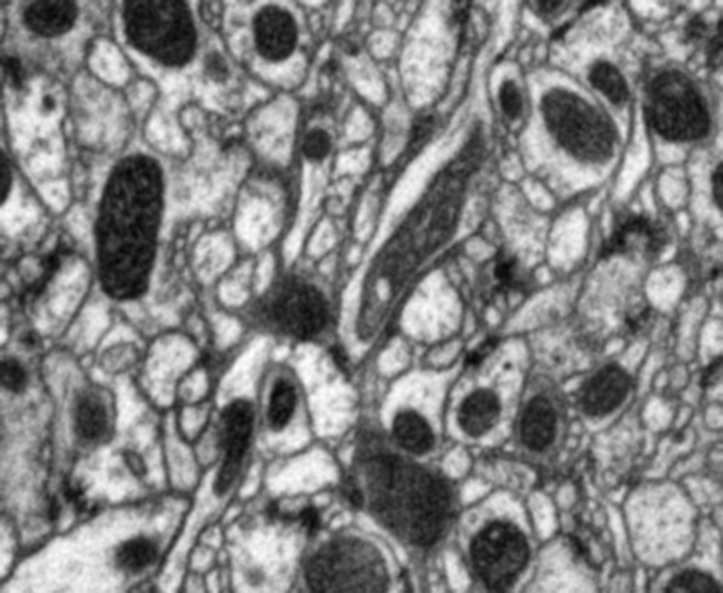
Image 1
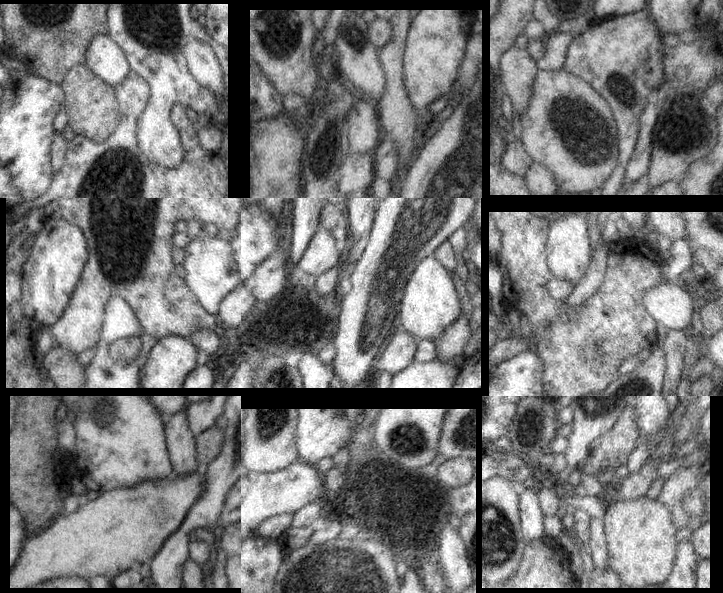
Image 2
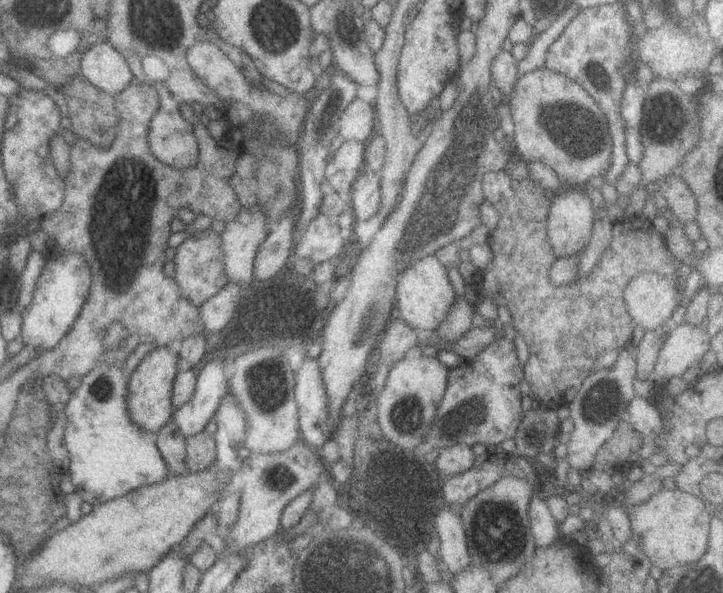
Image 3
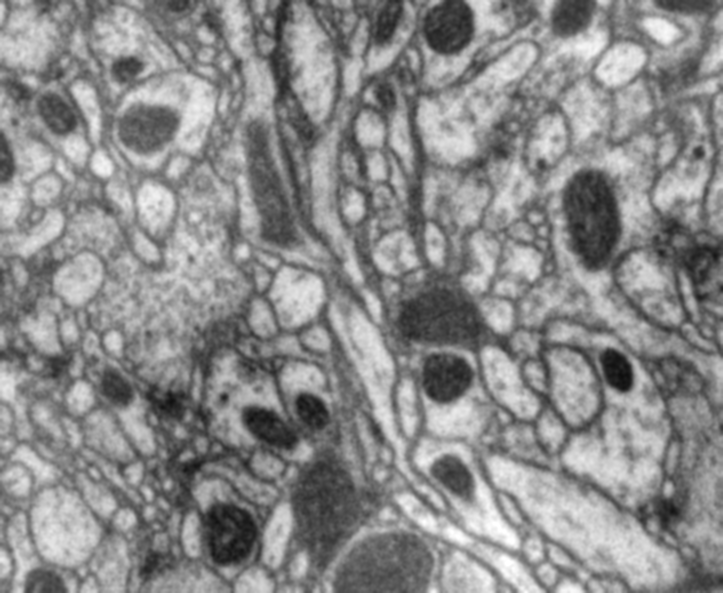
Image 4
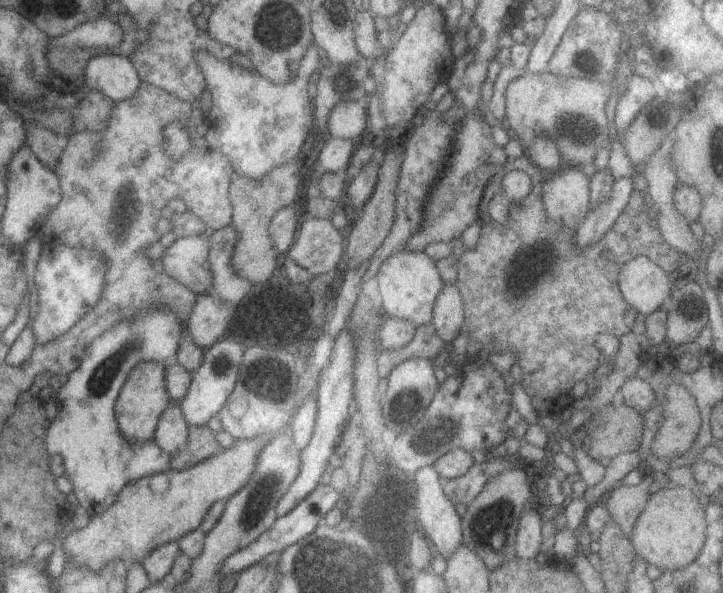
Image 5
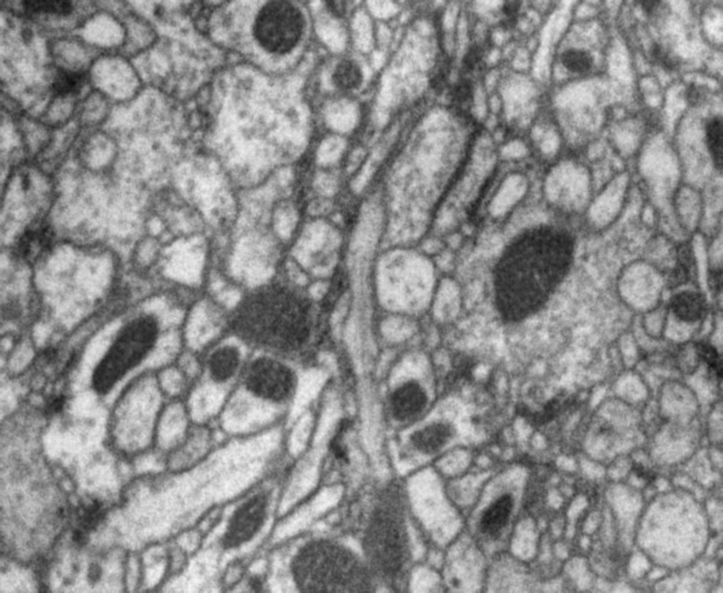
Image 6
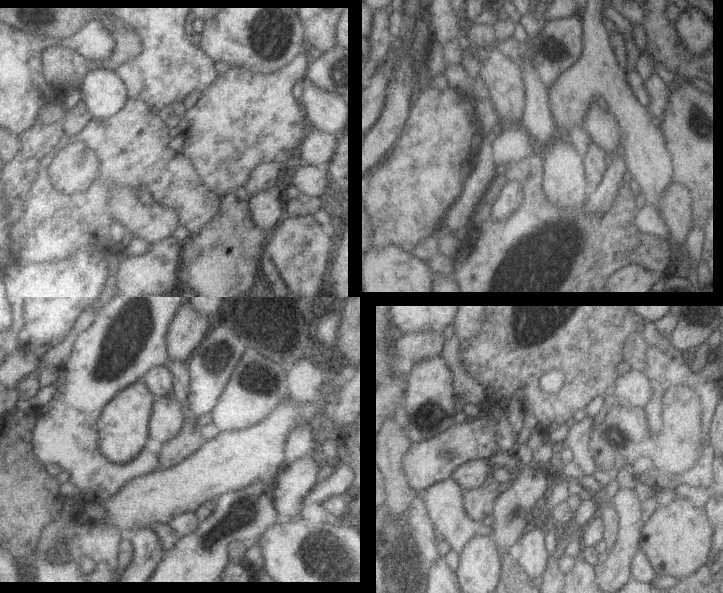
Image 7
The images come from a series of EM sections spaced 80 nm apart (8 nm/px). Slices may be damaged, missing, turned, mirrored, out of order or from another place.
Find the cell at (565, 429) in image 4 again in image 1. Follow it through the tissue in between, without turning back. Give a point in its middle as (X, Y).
(184, 472)

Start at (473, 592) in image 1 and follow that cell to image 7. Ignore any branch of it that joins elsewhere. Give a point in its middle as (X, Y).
(479, 569)

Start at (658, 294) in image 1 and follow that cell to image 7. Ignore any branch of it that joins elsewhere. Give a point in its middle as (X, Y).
(629, 285)

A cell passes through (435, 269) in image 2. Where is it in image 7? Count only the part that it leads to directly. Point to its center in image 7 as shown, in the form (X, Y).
(394, 284)

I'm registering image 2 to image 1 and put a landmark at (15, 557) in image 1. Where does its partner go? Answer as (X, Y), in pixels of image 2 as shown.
(24, 532)

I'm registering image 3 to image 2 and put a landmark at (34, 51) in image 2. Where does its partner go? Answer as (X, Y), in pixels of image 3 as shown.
(27, 56)

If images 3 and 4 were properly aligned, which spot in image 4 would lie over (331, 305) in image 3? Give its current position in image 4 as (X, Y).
(381, 312)

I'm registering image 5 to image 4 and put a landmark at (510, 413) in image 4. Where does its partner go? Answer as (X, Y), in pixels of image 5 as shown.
(210, 418)

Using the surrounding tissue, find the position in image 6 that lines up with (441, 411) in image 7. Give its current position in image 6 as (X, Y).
(420, 393)

